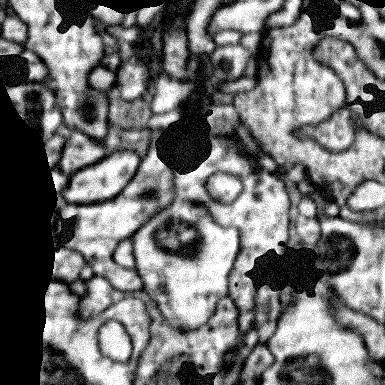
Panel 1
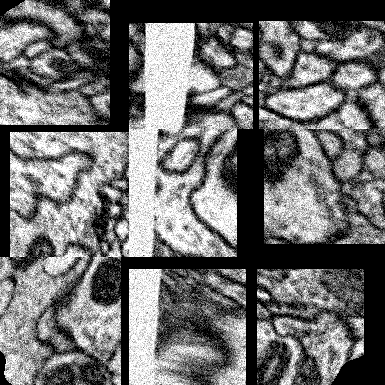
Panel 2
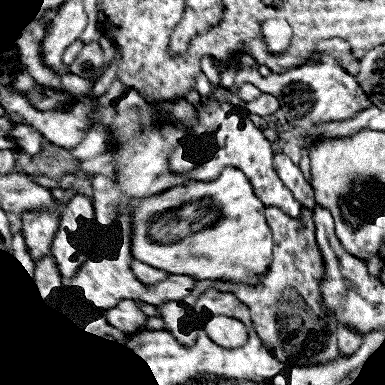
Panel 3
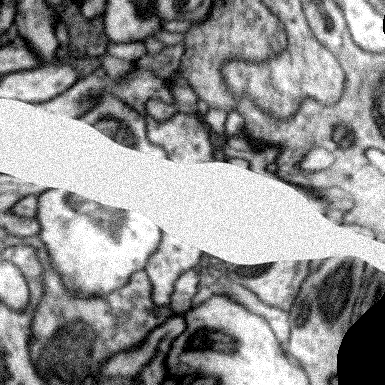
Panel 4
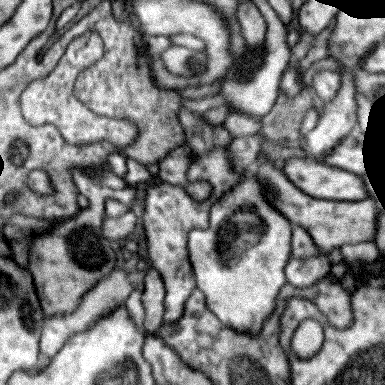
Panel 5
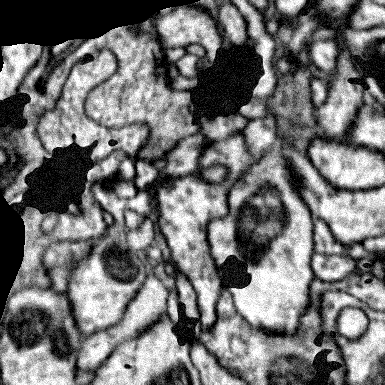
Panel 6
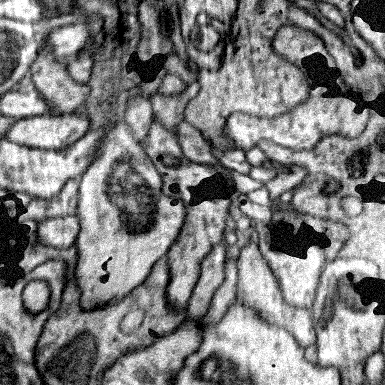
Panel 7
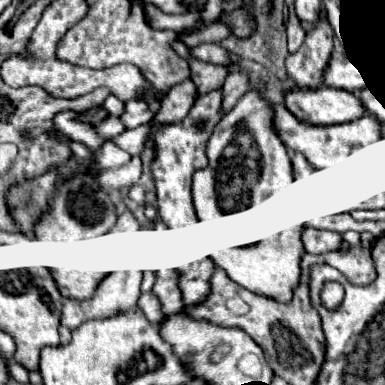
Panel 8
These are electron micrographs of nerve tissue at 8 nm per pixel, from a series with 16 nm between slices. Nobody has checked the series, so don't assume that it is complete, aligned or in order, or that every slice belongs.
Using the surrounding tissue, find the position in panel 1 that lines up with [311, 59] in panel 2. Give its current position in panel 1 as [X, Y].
[69, 144]

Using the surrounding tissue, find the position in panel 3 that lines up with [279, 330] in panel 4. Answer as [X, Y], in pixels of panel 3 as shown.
[384, 123]

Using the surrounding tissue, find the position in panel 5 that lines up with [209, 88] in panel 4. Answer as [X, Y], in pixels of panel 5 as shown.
[146, 149]

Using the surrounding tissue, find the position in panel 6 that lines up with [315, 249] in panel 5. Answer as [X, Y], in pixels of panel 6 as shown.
[336, 245]

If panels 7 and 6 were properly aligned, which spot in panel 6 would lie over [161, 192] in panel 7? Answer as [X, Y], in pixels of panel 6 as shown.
[229, 213]

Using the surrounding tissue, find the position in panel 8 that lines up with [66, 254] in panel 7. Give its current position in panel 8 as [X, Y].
[310, 258]

